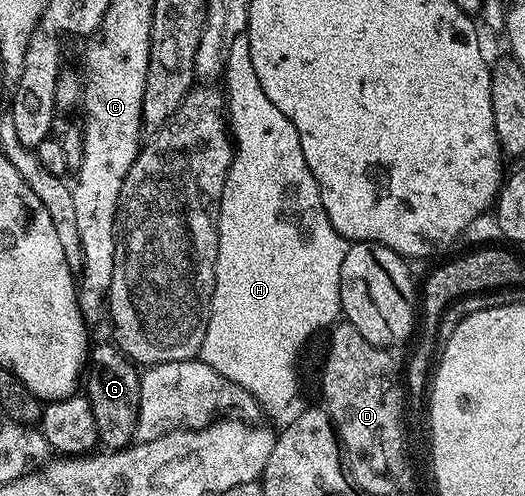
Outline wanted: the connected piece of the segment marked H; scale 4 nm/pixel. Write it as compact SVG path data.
M245 33L238 35L229 49L225 82L234 159L230 161L222 200L216 211L218 259L210 319L200 358L238 386L243 386L261 407L282 410L298 394L298 374L294 371L298 349L314 338L315 327L324 322L334 326L339 321L342 308L340 264L344 264L348 242L335 227L326 228L334 226L332 220L328 220L328 224L322 226L322 246L318 248L314 244L314 190L316 188L316 194L320 194L320 188L308 168L308 160L304 160L304 148L300 148L300 136L292 120L288 120L288 116L264 96L264 88L260 88Z

